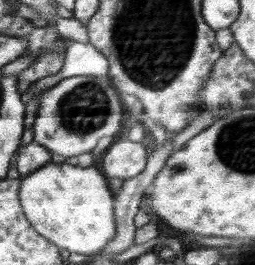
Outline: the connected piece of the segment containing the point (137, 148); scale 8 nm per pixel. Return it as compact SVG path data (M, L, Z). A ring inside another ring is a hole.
M113 139L108 143L103 155L103 171L105 175L128 180L143 173L145 161L148 161L147 149L143 143L133 140ZM111 145L111 147L109 147Z

